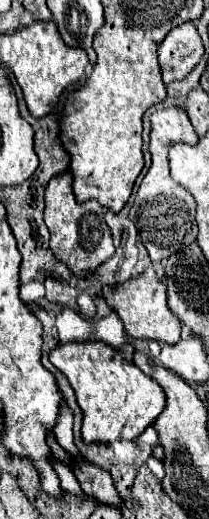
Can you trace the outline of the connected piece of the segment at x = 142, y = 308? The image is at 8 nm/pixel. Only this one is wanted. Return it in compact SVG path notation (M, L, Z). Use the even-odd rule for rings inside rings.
M146 269L142 275L128 279L120 285L106 285L102 289L102 295L106 303L120 315L124 323L124 331L132 339L152 339L158 341L160 345L176 345L180 339L180 321L170 313L166 305L166 287L164 283L156 277L154 269Z

